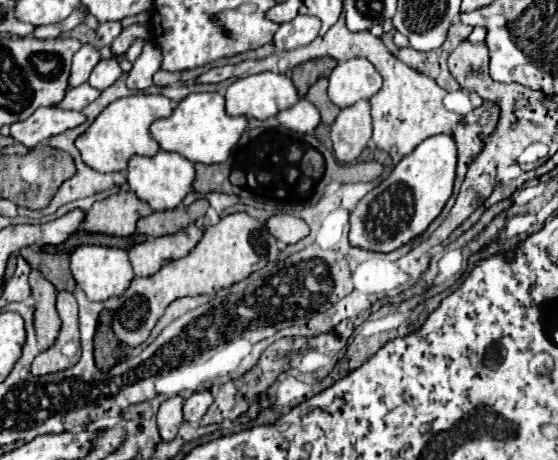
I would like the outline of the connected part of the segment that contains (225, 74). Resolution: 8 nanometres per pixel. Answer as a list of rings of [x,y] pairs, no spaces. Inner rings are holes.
[[[224,65],[224,67],[212,67],[206,73],[202,73],[200,77],[196,77],[198,83],[220,83],[226,81],[232,75],[232,65]]]

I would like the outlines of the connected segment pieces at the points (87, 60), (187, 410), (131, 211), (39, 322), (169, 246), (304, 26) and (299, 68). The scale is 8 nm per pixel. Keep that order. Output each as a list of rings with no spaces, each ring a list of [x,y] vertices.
[[[82,45],[82,49],[74,55],[70,77],[68,77],[68,85],[70,87],[78,87],[78,85],[86,83],[88,75],[92,73],[92,69],[94,69],[94,65],[98,61],[100,61],[98,51],[92,45]]]
[[[206,389],[206,391],[196,391],[192,397],[186,399],[184,403],[184,419],[192,425],[198,425],[202,415],[208,411],[208,407],[212,405],[214,397],[212,393]]]
[[[120,191],[102,201],[96,201],[80,227],[90,233],[128,237],[136,231],[136,221],[150,213],[152,209],[148,203],[138,199],[132,191]]]
[[[32,269],[30,277],[30,291],[36,299],[34,311],[34,329],[36,339],[42,349],[48,349],[56,341],[56,331],[60,331],[60,317],[56,311],[56,287],[38,271]]]
[[[192,223],[184,229],[180,229],[178,233],[148,239],[144,243],[130,247],[128,255],[130,255],[130,263],[134,267],[134,275],[140,275],[140,277],[154,275],[156,271],[160,271],[160,267],[166,261],[182,259],[184,255],[188,255],[200,239],[202,239],[202,229],[198,229]]]
[[[298,15],[288,23],[282,23],[274,35],[274,45],[278,51],[296,49],[312,43],[320,31],[320,19],[312,15]]]
[[[320,57],[320,59],[312,59],[306,61],[302,65],[296,65],[292,69],[292,81],[298,89],[298,95],[304,97],[308,87],[320,79],[320,77],[328,77],[332,73],[332,67],[336,67],[336,61],[332,57]]]

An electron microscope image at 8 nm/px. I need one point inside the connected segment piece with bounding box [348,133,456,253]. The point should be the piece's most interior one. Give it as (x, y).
(411, 197)

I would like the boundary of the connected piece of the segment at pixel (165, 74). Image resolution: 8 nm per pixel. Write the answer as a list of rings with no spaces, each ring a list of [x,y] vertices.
[[[158,71],[156,75],[154,75],[154,83],[158,85],[158,87],[164,87],[164,85],[170,85],[170,83],[174,83],[174,81],[178,81],[180,79],[180,73],[172,73],[172,71]]]

